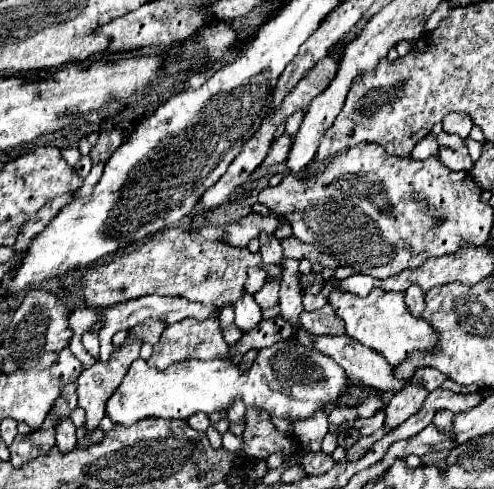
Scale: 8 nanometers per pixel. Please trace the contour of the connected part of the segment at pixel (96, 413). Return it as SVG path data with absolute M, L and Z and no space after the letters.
M127 337L127 341L123 345L117 345L113 349L109 361L99 361L99 363L95 363L93 367L85 369L79 375L79 379L77 379L77 397L79 397L79 407L83 407L85 413L87 413L87 425L85 425L87 431L93 431L99 425L99 421L105 417L105 403L111 397L111 391L115 391L115 387L119 387L119 383L123 381L123 377L127 373L127 367L139 357L141 345L143 345L141 339Z

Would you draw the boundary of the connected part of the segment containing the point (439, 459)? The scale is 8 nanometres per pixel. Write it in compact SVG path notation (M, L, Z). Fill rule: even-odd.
M431 451L421 457L421 465L425 465L425 467L435 465L441 471L447 471L447 455L449 455L449 451Z

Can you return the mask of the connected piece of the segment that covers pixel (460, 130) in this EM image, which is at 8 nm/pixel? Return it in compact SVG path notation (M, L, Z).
M449 113L445 119L443 119L443 131L447 133L455 133L459 137L467 137L469 131L473 127L473 121L469 115L465 113Z

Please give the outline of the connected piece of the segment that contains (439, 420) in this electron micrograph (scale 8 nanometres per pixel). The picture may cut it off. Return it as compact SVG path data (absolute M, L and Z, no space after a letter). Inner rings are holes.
M443 409L443 411L439 411L437 415L435 415L435 419L433 419L433 425L437 425L441 431L445 431L445 433L449 433L449 437L453 437L455 433L453 433L453 413L451 411L447 411L447 409Z

